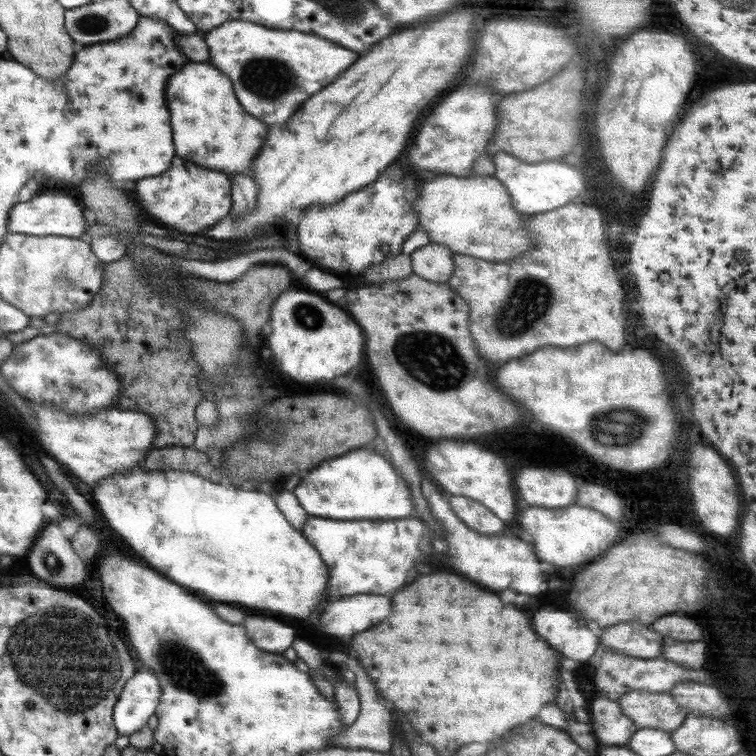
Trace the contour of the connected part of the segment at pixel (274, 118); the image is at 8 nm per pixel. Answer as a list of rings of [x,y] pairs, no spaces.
[[[249,20],[231,21],[205,33],[209,62],[233,81],[237,100],[245,111],[267,126],[290,120],[304,100],[333,83],[360,56],[322,37],[296,30],[274,30]]]

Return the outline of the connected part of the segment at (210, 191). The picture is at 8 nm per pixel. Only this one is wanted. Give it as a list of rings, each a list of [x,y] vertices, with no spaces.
[[[177,154],[169,170],[160,176],[135,181],[135,189],[131,191],[137,205],[152,223],[168,230],[198,235],[232,211],[232,180],[226,173],[200,168],[194,161],[186,162]]]

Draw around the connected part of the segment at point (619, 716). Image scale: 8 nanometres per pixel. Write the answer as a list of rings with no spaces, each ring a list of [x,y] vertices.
[[[596,695],[587,707],[591,717],[590,725],[599,748],[626,746],[638,729],[634,721],[622,712],[618,700]]]

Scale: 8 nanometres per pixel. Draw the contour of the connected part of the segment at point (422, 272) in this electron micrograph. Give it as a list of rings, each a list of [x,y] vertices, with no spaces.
[[[428,243],[410,255],[413,273],[435,283],[446,283],[454,272],[453,252],[443,244]]]

